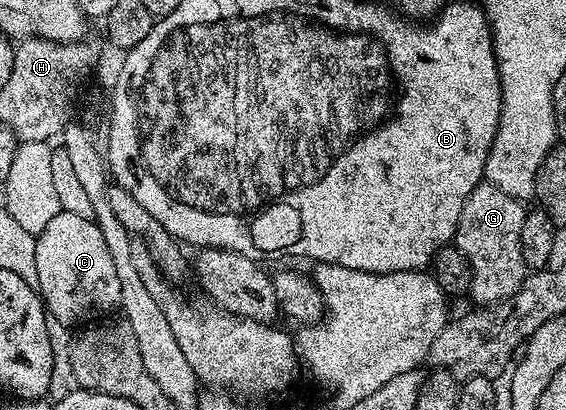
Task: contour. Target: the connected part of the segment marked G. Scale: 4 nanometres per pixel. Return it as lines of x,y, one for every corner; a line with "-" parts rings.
485,181
478,183
476,189
472,189
472,193
468,193
468,197
464,201
464,205
460,209
460,221
458,228
452,240
453,246
457,247
459,251
464,252
466,260
470,262
472,268
472,281
470,282
470,290
468,292
469,298
474,298
478,305
486,305
482,303
494,303
490,305
502,305
507,301
513,300
514,294
522,288
522,282
526,280
528,269
524,265
524,253
520,253
520,228
524,225
524,217
526,216
527,208
524,206
523,200
513,199
508,197
508,193
504,193
504,189
496,189
496,185
487,183

